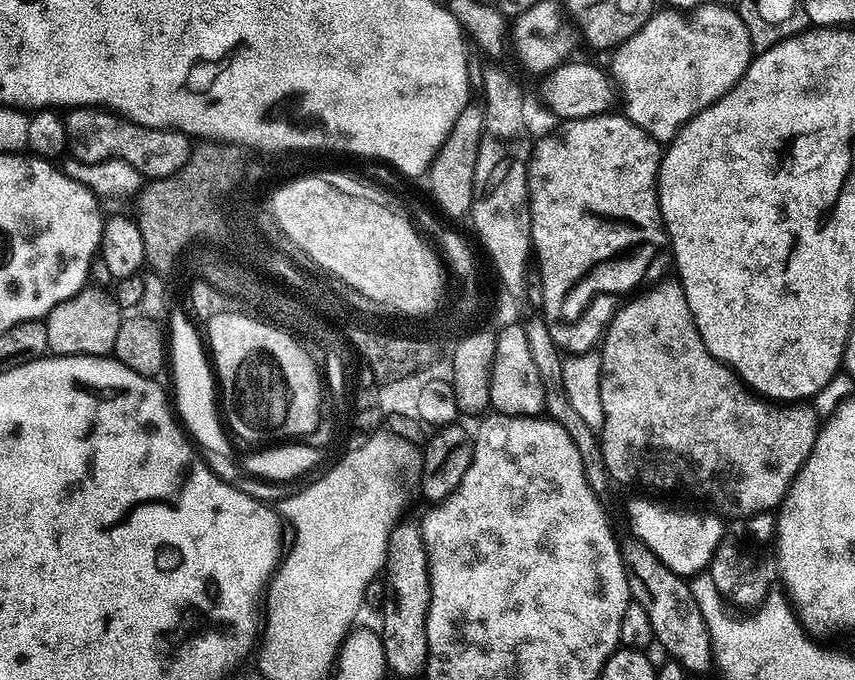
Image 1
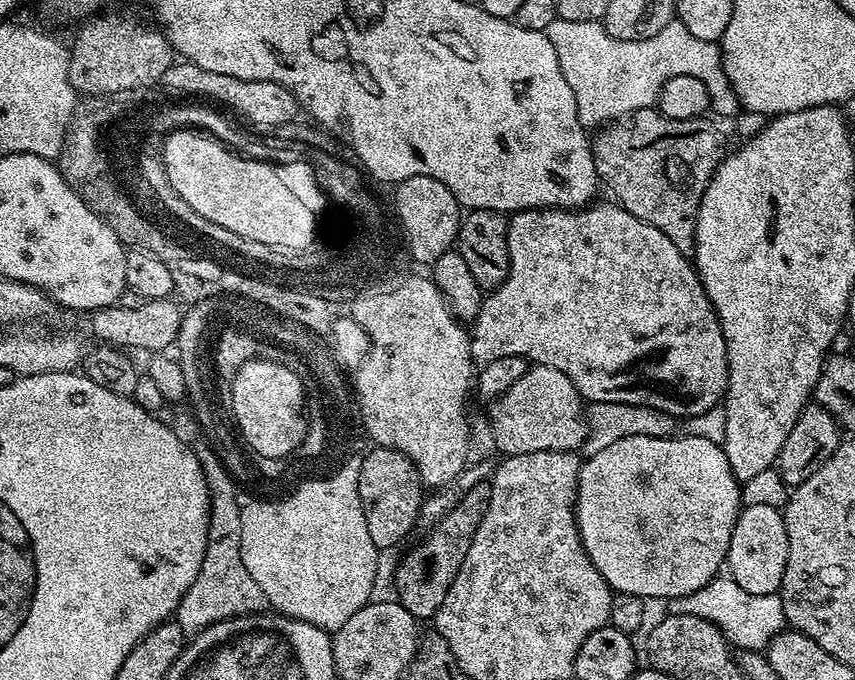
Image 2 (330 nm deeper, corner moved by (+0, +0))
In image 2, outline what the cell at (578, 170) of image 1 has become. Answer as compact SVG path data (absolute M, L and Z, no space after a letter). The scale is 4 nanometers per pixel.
M593 202L583 208L577 208L575 210L569 210L566 208L530 208L527 212L513 212L508 216L508 273L506 274L504 281L502 281L497 288L491 289L491 291L481 299L480 309L476 315L476 319L471 321L470 339L472 341L472 359L480 366L494 362L498 358L510 358L511 356L520 356L532 364L545 364L546 366L550 366L550 362L546 361L556 360L554 370L562 370L565 372L565 374L572 379L574 386L585 401L591 403L641 404L643 407L656 408L658 411L665 412L666 414L677 418L698 416L704 411L708 411L712 407L719 405L721 401L723 401L724 391L728 389L728 355L726 354L726 338L722 334L722 326L718 322L714 306L710 302L710 298L702 286L700 275L696 273L693 261L689 259L685 253L680 252L678 246L674 246L674 242L670 242L670 238L666 238L666 234L662 234L662 230L654 230L654 226L642 222L642 218L634 218L634 214L630 214L615 202L609 202L609 204L600 203L601 202Z

